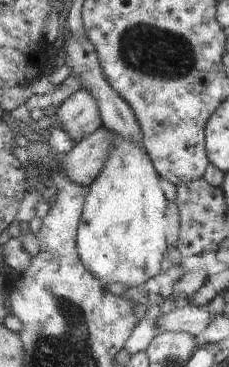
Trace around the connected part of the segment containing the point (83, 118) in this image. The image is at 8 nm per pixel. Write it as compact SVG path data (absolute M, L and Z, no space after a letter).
M87 88L68 98L55 115L57 124L80 143L105 126L98 100Z

